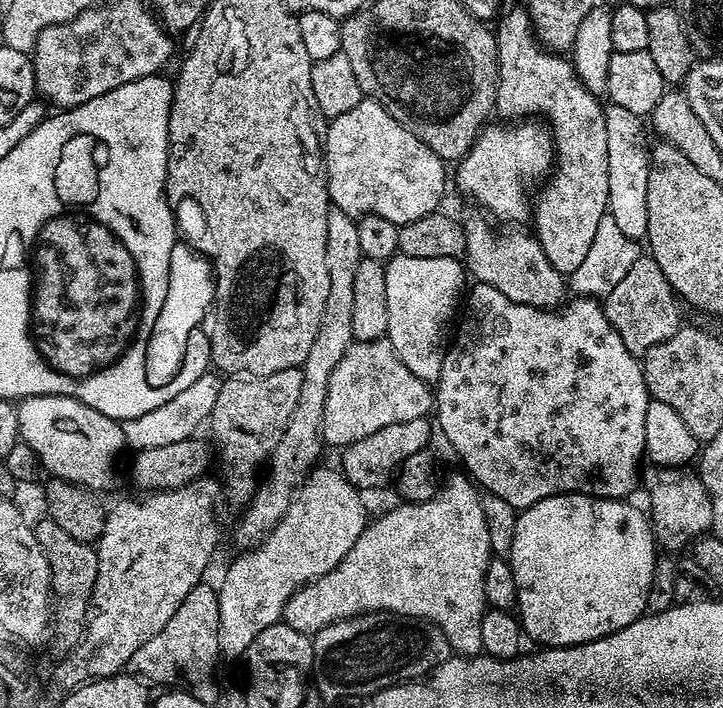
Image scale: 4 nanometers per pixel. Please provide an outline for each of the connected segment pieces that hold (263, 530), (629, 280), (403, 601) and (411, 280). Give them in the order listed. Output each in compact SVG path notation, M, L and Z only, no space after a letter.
M329 211L326 222L326 262L330 274L330 298L326 298L326 310L322 314L318 338L314 338L314 346L310 346L308 359L302 365L304 385L298 398L298 406L282 438L278 438L278 446L274 446L267 461L268 477L265 480L263 477L257 483L256 493L248 501L243 509L244 514L236 524L236 544L240 550L255 548L267 536L269 530L284 516L297 488L312 473L312 469L317 467L319 460L316 459L320 456L320 448L322 449L320 423L328 393L328 379L332 367L344 357L344 351L354 340L354 276L361 259L356 220L346 212Z
M641 254L634 266L626 270L622 282L618 282L618 286L608 292L603 306L608 321L616 327L628 349L637 354L650 351L658 346L658 342L666 342L666 338L674 338L682 326L681 301L670 286L666 274L662 274L662 266L658 266L658 262L648 254Z
M471 479L452 480L448 485L441 487L429 500L423 500L417 504L411 502L397 503L397 508L392 508L389 512L384 512L380 517L373 519L364 533L354 542L350 554L334 566L326 574L322 574L317 580L312 580L309 584L303 584L301 588L288 601L284 607L283 623L288 624L294 630L315 634L322 631L326 626L330 626L339 620L345 620L351 616L363 616L365 612L391 612L397 616L414 616L421 620L429 620L430 623L436 624L446 634L450 642L453 653L461 656L479 656L484 652L482 646L482 618L488 611L488 599L486 598L486 566L494 558L492 547L490 546L490 530L486 530L486 518L482 514L482 502L480 501L481 493L477 485Z
M399 254L384 264L386 310L390 314L387 341L397 358L418 378L439 381L446 351L444 327L456 308L456 299L465 291L466 268L457 257L412 258Z

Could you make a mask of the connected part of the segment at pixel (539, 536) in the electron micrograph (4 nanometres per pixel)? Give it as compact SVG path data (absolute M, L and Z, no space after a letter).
M551 496L542 498L534 506L523 509L517 515L516 529L514 530L514 546L510 563L514 570L514 582L518 582L518 598L516 608L518 609L518 619L521 628L524 629L525 637L529 641L537 640L537 645L544 648L569 648L575 644L585 644L594 642L598 638L606 638L634 622L640 616L645 615L648 607L648 595L650 594L650 582L654 578L654 566L658 559L658 545L656 537L652 531L652 526L647 515L644 516L624 500L603 500L597 496Z

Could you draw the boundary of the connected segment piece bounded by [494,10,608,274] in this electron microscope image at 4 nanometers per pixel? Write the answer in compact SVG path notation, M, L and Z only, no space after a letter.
M527 11L512 12L502 20L494 28L500 63L494 112L504 122L543 118L550 129L554 171L547 177L548 185L540 197L534 200L534 235L546 258L550 258L550 266L571 274L582 266L590 242L594 242L598 222L608 211L606 108L578 78L571 59L545 49Z

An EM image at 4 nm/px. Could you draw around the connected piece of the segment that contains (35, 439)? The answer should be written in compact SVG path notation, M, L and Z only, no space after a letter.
M25 396L16 404L16 413L20 440L34 450L49 477L81 484L97 494L111 486L116 476L112 463L126 448L124 430L117 421L69 396Z

